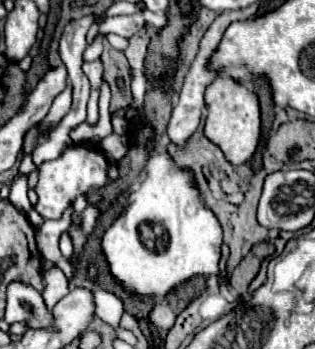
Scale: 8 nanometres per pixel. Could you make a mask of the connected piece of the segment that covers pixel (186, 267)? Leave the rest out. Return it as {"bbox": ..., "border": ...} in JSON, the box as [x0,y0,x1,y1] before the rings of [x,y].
{"bbox":[102,148,222,302],"border":[[[150,148],[144,174],[130,192],[126,210],[102,236],[102,252],[110,274],[128,294],[160,302],[192,276],[216,276],[220,244],[222,226],[216,214],[202,202],[194,172],[180,168],[168,150]]]}

